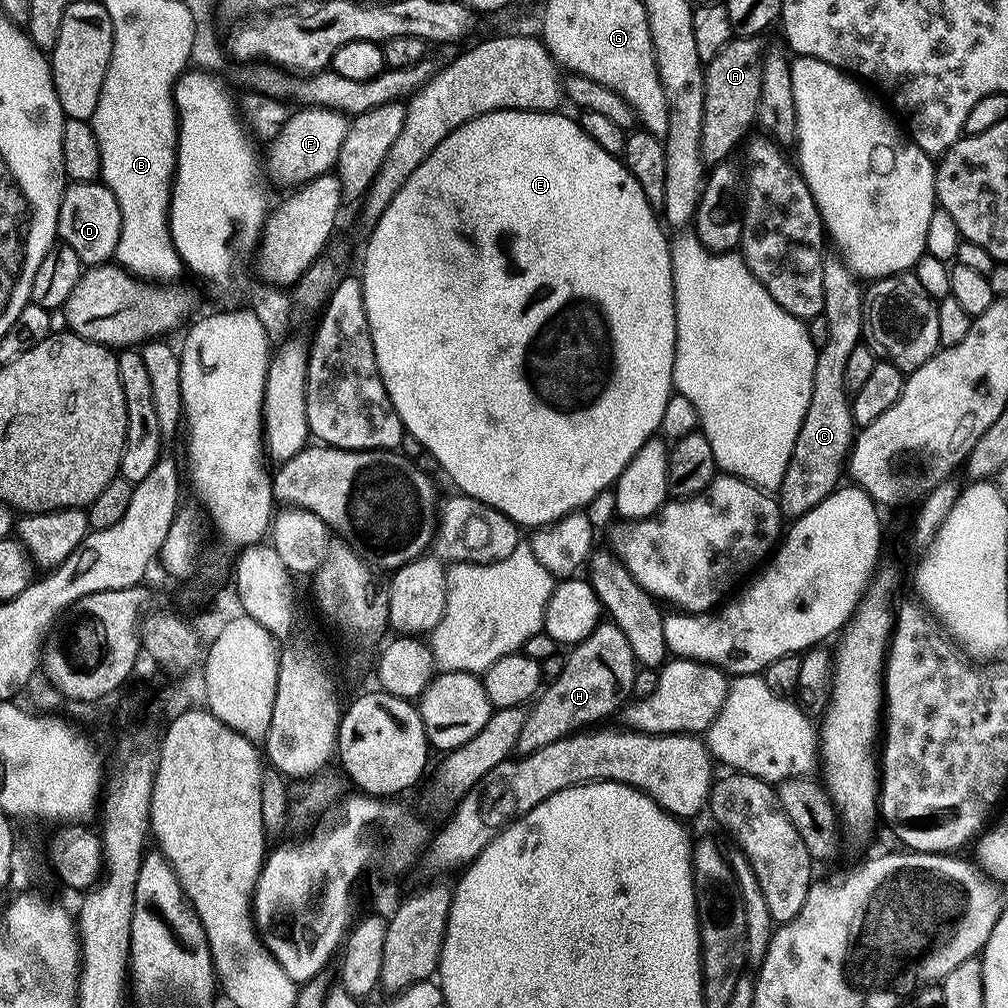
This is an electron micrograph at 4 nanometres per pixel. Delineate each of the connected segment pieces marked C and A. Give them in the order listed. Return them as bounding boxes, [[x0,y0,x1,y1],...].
[[778,255,864,518],[702,36,766,165]]

